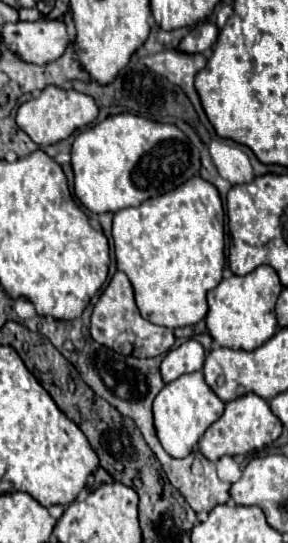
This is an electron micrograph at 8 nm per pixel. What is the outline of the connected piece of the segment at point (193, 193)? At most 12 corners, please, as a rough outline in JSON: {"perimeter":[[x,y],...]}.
{"perimeter":[[199,175],[113,215],[141,315],[207,315],[225,265],[219,191]]}

